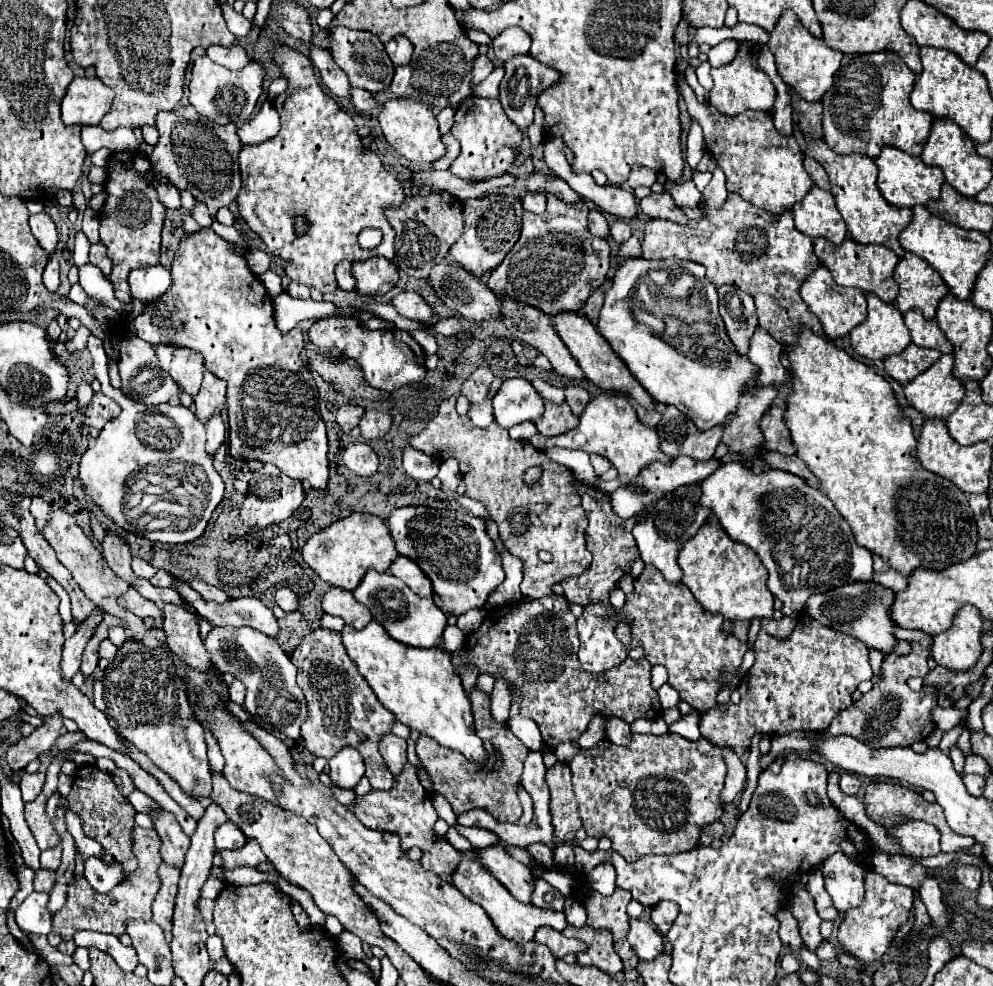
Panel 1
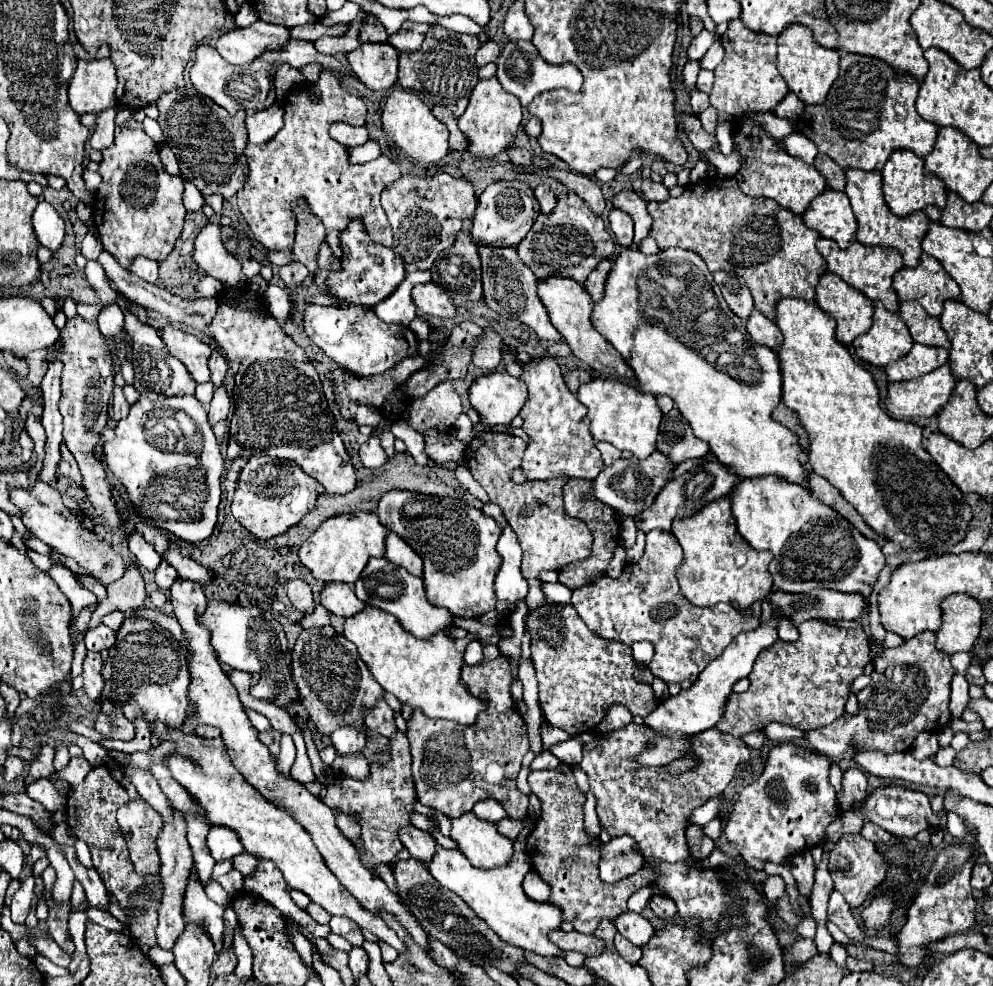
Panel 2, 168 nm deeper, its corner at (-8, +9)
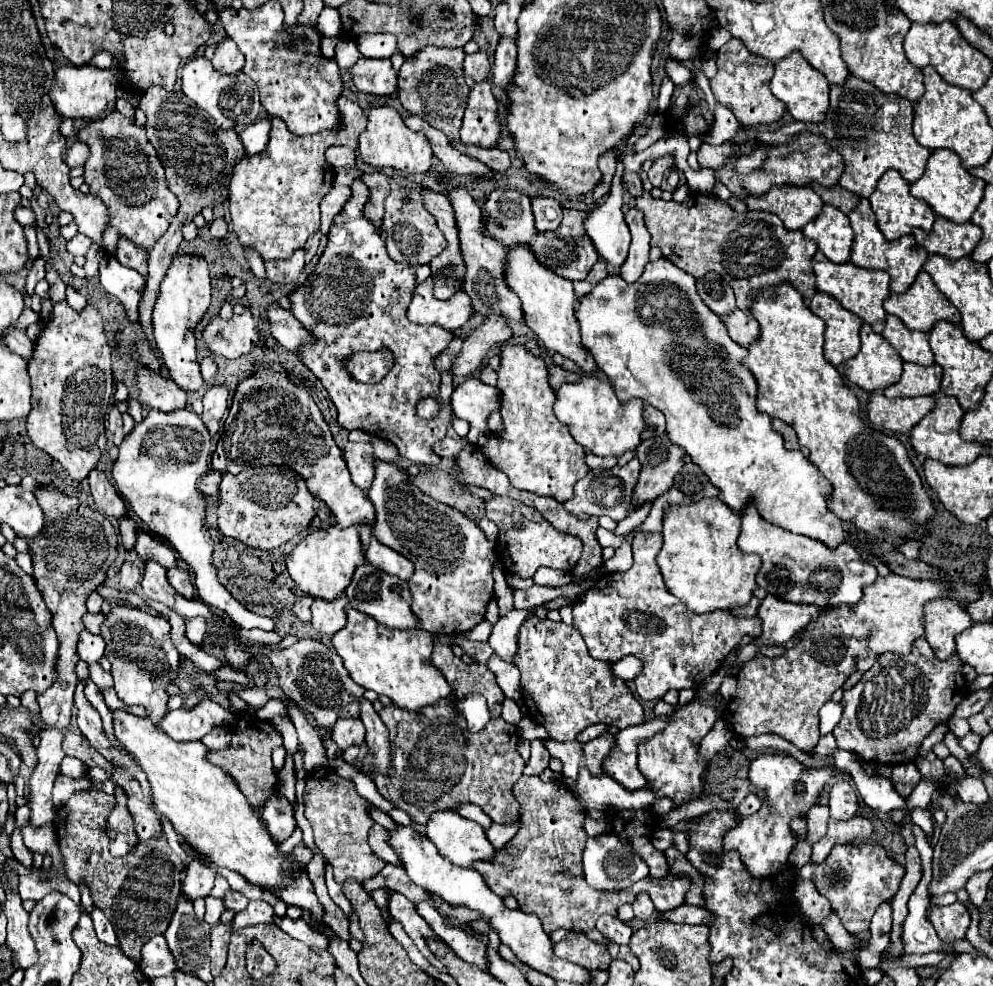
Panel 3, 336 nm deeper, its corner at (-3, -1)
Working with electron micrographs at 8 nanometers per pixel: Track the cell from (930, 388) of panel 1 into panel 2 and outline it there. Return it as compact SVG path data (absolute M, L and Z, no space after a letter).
M943 364L919 378L891 382L885 404L889 414L899 420L933 416L949 402L955 384L957 380L953 378L949 364Z

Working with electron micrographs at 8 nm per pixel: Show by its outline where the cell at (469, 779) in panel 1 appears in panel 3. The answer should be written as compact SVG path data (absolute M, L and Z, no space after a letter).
M450 636L438 638L430 664L444 674L454 698L466 698L470 692L482 694L488 700L490 722L478 734L464 732L462 740L462 718L448 712L446 700L418 712L402 710L394 704L384 706L378 716L390 732L390 768L388 772L370 770L370 778L378 792L396 808L404 810L416 824L424 824L426 818L438 810L456 810L458 804L466 802L480 806L496 824L514 824L518 820L520 804L512 794L512 786L522 776L524 760L516 748L520 740L518 726L512 726L502 718L504 692L496 684L496 676L484 664L464 664L454 656Z

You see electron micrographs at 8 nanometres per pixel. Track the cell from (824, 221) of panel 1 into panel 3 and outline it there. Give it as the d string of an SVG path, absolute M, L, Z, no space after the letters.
M824 204L822 214L808 222L802 228L804 236L818 244L818 250L832 262L844 264L850 260L852 248L852 228L848 216L842 214L838 208Z

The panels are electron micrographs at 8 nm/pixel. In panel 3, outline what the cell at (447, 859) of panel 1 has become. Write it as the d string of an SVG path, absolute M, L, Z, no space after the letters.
M374 824L374 826L370 828L370 834L368 834L368 844L370 844L372 852L374 852L378 858L382 858L382 860L388 862L388 864L398 864L398 856L394 854L394 850L390 850L386 838L388 838L388 830L382 828L380 824Z

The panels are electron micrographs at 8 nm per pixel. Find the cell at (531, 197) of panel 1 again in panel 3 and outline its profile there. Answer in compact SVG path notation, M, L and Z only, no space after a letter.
M534 198L532 210L534 210L538 232L554 230L562 220L562 206L554 198Z

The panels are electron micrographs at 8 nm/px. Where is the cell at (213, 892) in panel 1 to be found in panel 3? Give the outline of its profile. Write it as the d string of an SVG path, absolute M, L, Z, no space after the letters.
M116 710L112 714L114 738L146 772L154 808L174 824L174 830L186 842L212 858L220 868L234 870L260 888L274 888L282 884L284 890L274 892L278 898L286 904L312 912L316 918L324 916L308 874L304 870L284 874L280 866L286 854L278 854L278 846L264 828L260 814L246 802L246 796L238 790L238 784L224 770L218 770L218 766L210 766L210 762L206 762L208 748L202 742L178 742L158 730L150 718L138 718L126 710Z

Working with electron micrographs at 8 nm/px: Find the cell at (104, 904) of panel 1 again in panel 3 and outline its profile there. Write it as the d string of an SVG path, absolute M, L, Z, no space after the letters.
M120 786L114 788L116 804L114 810L108 816L108 836L110 836L110 852L114 856L126 856L138 842L138 836L134 832L134 822L130 818L130 812L126 810L126 796Z

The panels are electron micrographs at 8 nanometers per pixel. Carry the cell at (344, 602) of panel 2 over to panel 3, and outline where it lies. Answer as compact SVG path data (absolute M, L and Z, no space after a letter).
M314 598L312 604L312 626L320 634L336 634L346 626L346 598L326 602Z

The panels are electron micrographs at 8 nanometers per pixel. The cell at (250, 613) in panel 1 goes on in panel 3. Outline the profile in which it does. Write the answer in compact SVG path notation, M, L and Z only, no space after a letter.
M94 468L94 470L88 474L88 480L90 480L92 498L94 498L96 506L98 506L98 510L102 510L108 518L128 516L126 510L124 510L122 498L118 496L118 492L114 490L112 482L106 478L104 472L100 472L98 468Z

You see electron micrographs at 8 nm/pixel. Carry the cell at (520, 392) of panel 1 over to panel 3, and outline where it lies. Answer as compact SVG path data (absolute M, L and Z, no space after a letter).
M468 378L454 388L450 396L450 406L456 418L462 418L470 424L468 440L474 446L482 446L482 442L486 442L490 434L486 418L500 406L498 388L486 386L478 378Z

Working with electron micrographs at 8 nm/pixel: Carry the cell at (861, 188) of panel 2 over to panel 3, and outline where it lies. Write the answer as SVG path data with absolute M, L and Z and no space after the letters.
M866 198L860 200L860 204L856 206L856 210L852 214L848 214L852 230L854 230L854 244L852 244L852 258L850 262L854 266L860 268L872 268L872 270L884 270L890 274L890 292L892 294L902 294L910 288L910 284L914 282L916 274L922 270L928 254L924 250L918 250L916 242L912 236L904 236L902 240L894 240L888 242L882 232L876 226L876 218L874 212L870 210L870 202Z

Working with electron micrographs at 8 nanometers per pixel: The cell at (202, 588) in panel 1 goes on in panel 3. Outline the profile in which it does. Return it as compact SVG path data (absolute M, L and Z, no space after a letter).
M138 530L134 550L138 552L138 556L140 556L144 562L156 560L156 562L160 562L164 568L176 566L176 556L174 556L174 552L170 550L170 546L164 544L162 540L158 540L158 538L152 538L152 536L150 536L148 532L144 532L144 530Z

